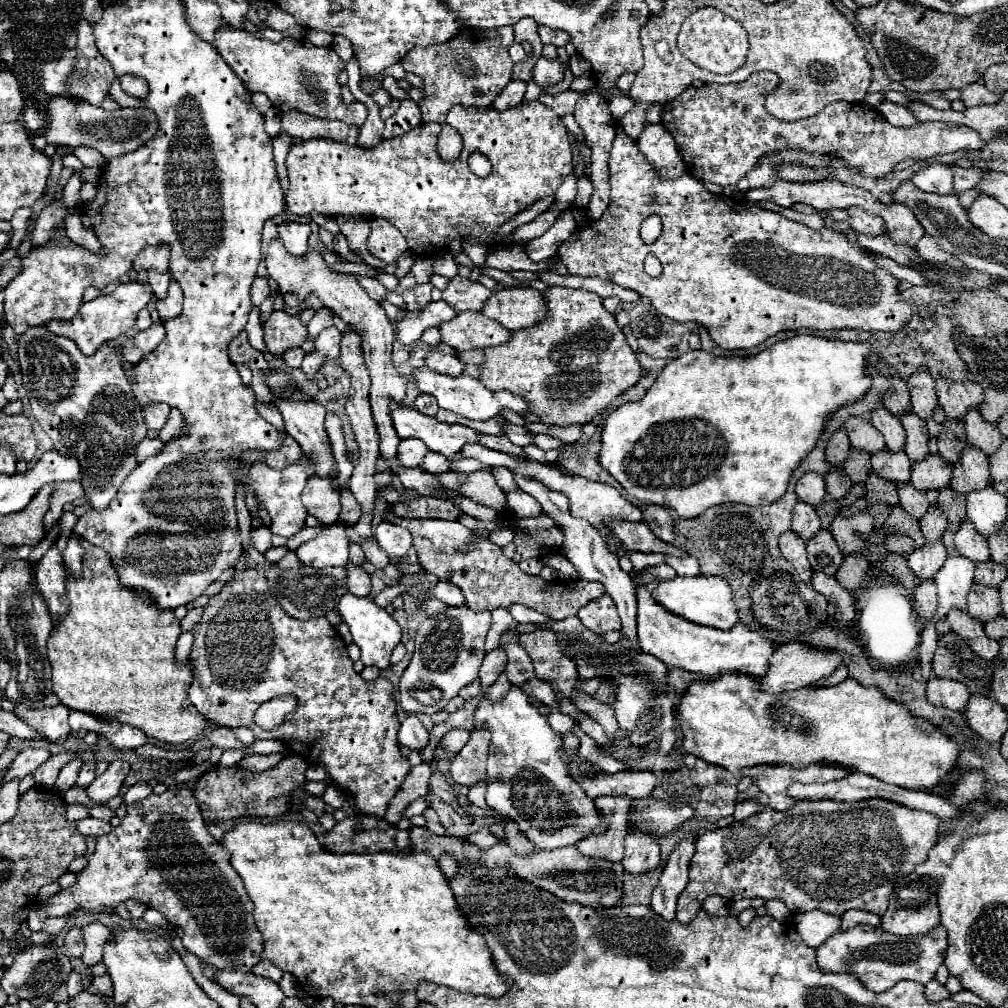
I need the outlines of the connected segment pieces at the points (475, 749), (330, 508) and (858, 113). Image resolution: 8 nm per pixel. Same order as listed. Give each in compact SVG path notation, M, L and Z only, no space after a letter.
M474 730L470 742L456 754L450 764L450 776L456 784L472 786L486 774L490 734L488 730Z
M314 476L306 482L306 488L302 492L302 502L308 510L308 514L316 516L322 524L336 522L340 515L340 494L332 486L330 476Z
M762 70L752 74L748 80L738 84L704 84L702 88L690 88L684 90L678 98L668 102L662 112L662 126L674 136L686 170L698 178L700 182L712 182L718 186L730 186L736 184L742 176L746 176L762 154L770 150L784 150L784 148L804 148L814 154L830 154L838 152L844 158L844 162L850 166L850 170L864 174L864 176L886 176L892 172L892 168L906 160L906 158L934 158L940 154L952 154L958 150L982 150L984 140L976 134L976 130L968 126L956 126L956 124L944 124L944 122L926 122L916 124L912 128L896 128L888 124L878 112L866 110L862 104L848 104L848 102L834 102L828 104L820 114L796 120L796 122L780 122L778 118L770 116L764 102L766 96L778 86L778 76L774 72Z

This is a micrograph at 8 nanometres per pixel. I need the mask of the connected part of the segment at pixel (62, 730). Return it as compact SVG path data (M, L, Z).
M14 704L14 714L28 722L34 730L40 732L40 736L48 742L64 742L70 736L68 726L68 714L70 710L64 704L58 704L56 708L24 708L22 704Z

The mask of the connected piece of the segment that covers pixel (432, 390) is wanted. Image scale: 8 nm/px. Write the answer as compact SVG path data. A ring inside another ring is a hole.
M420 368L416 372L416 386L424 392L430 394L438 400L438 406L444 410L450 410L462 418L470 418L470 420L488 420L492 416L496 416L502 410L510 410L514 414L532 414L530 406L524 402L524 398L518 398L510 392L494 392L488 390L480 380L464 374L460 378L452 378L446 374L436 374L428 368Z

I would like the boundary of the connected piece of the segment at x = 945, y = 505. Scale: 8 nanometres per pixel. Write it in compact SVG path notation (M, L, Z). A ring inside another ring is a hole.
M942 488L940 490L938 506L944 510L950 524L960 526L966 520L966 498L962 494L954 492L952 488Z

